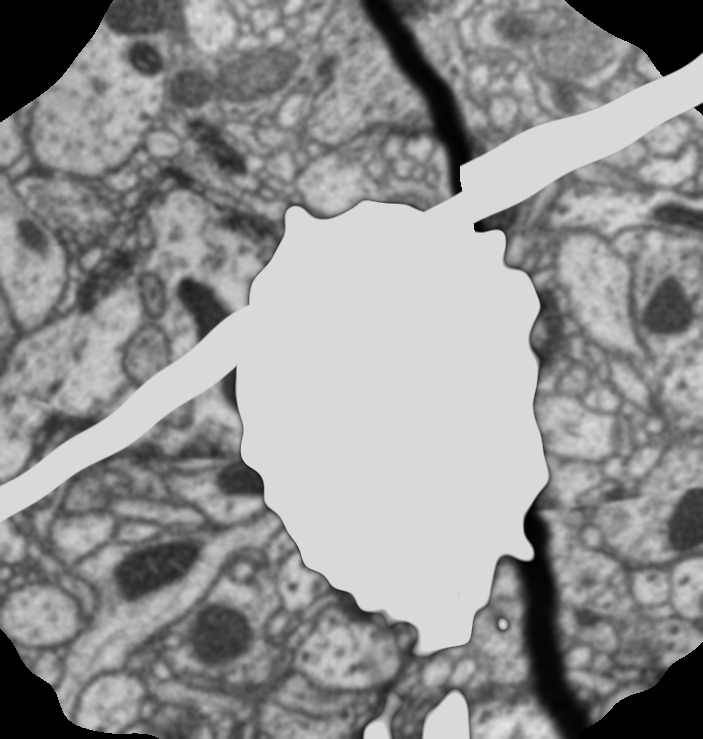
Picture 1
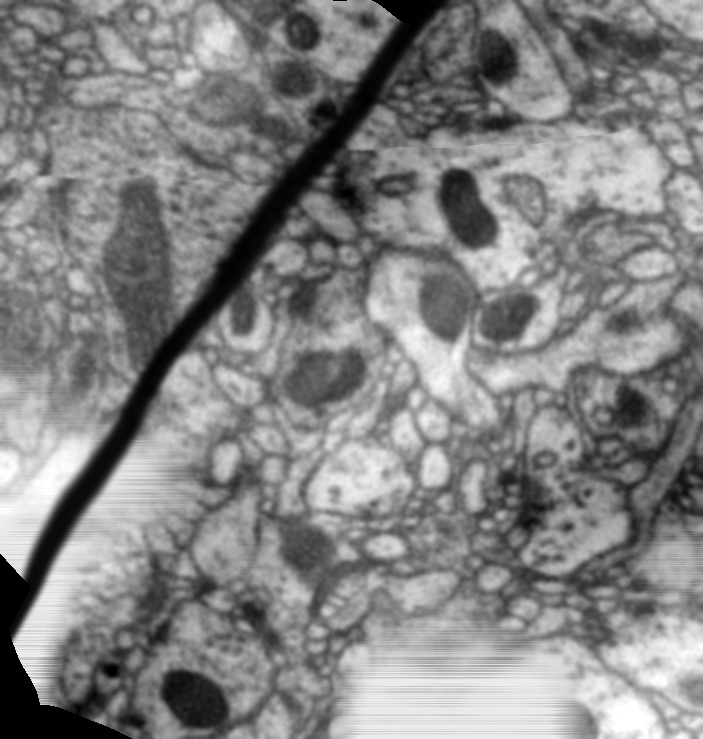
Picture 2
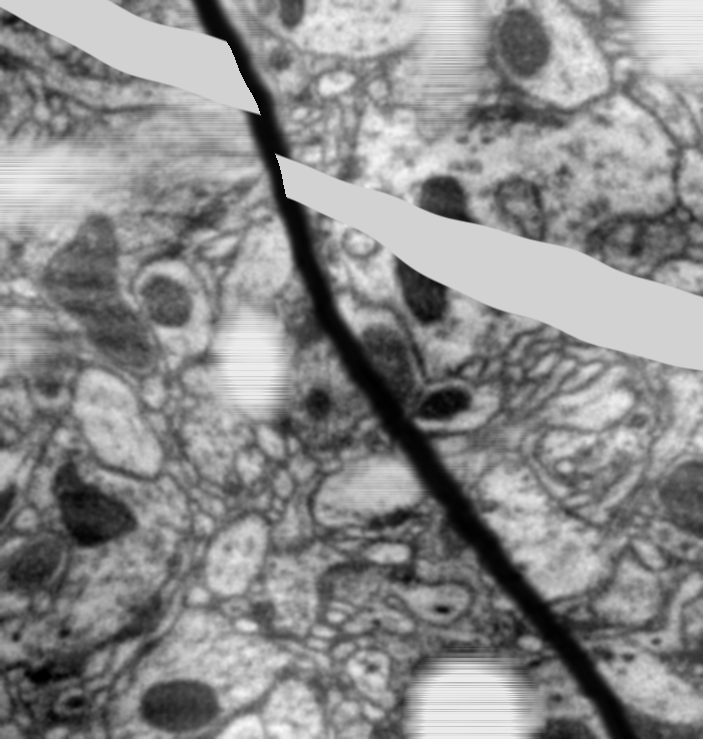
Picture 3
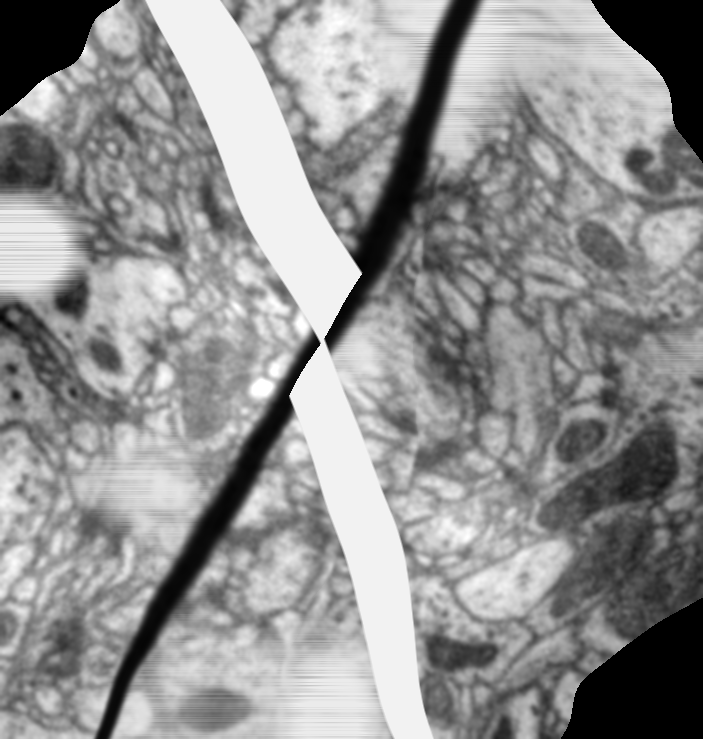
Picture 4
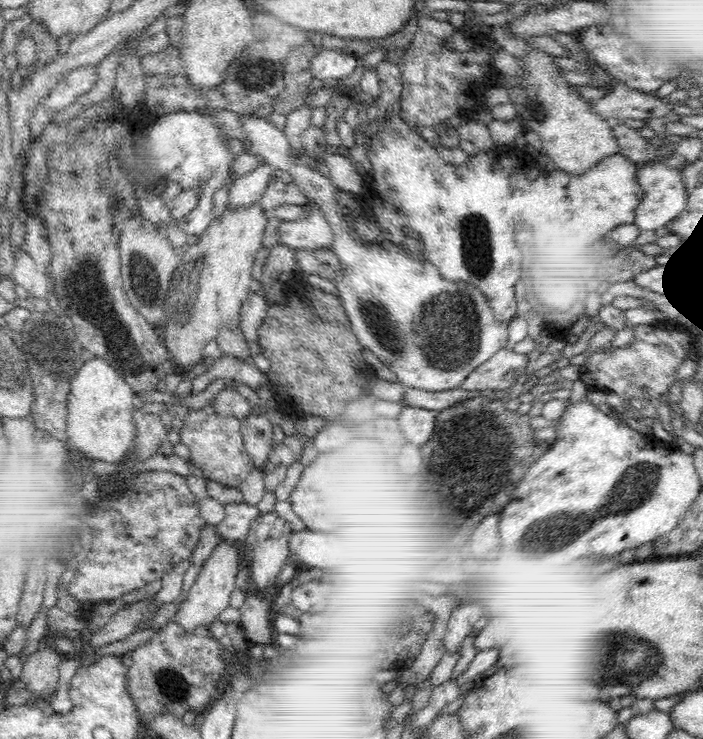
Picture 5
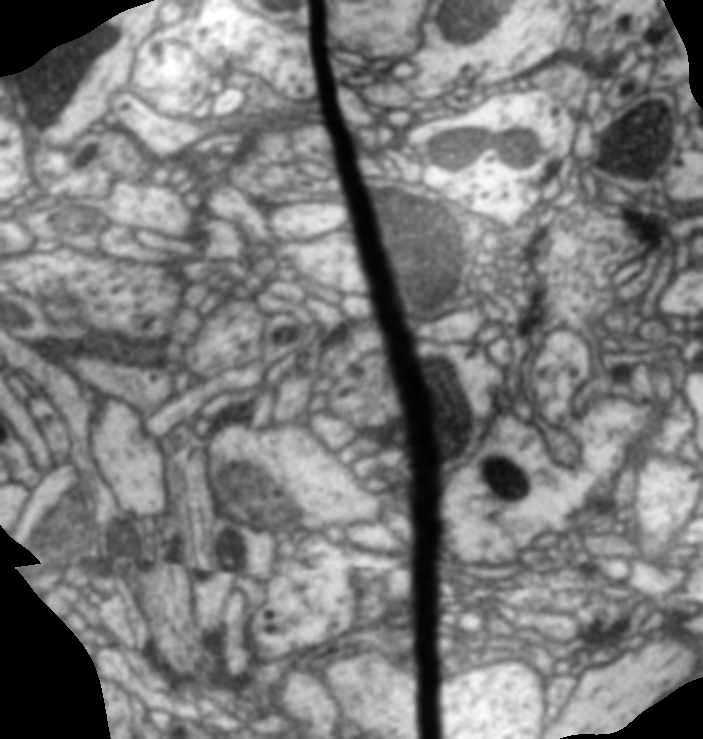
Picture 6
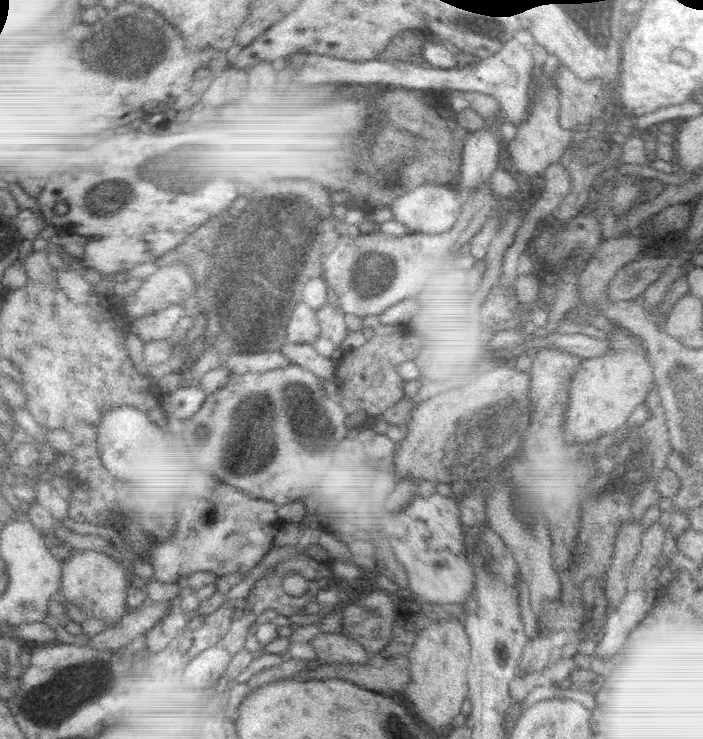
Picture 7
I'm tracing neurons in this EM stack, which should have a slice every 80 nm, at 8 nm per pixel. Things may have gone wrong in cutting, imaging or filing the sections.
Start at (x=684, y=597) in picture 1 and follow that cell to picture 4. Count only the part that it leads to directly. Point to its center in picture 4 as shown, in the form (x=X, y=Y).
(x=130, y=719)

